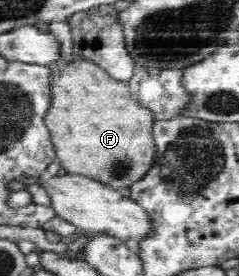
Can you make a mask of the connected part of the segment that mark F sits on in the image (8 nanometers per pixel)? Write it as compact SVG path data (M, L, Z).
M75 61L69 65L51 64L55 74L52 83L52 102L46 119L60 165L69 173L79 173L106 183L113 189L131 187L150 171L157 157L153 128L159 120L154 111L135 101L128 82L112 79L91 61Z

